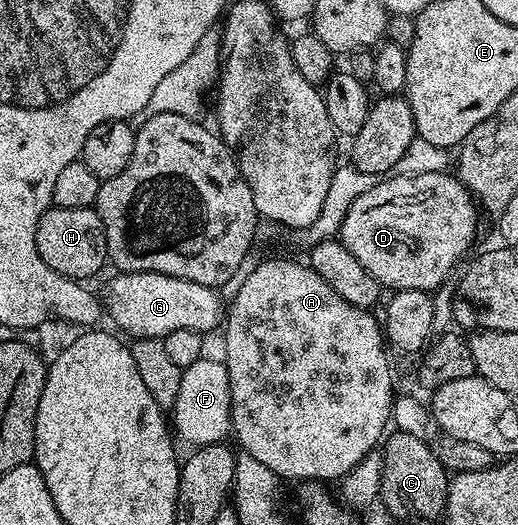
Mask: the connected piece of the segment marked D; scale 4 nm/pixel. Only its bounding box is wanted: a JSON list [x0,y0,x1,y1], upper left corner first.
[341,171,481,292]

